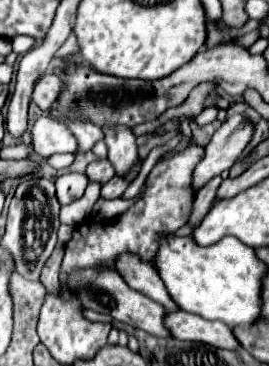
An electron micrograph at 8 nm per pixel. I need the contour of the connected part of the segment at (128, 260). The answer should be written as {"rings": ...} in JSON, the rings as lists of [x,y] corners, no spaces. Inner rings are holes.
{"rings":[[[120,257],[120,271],[122,271],[124,281],[132,289],[136,289],[142,295],[146,295],[146,297],[154,299],[156,303],[164,305],[164,309],[170,311],[170,313],[180,311],[180,307],[168,295],[168,291],[164,287],[164,281],[160,279],[158,271],[150,263],[136,261],[136,257]]]}

